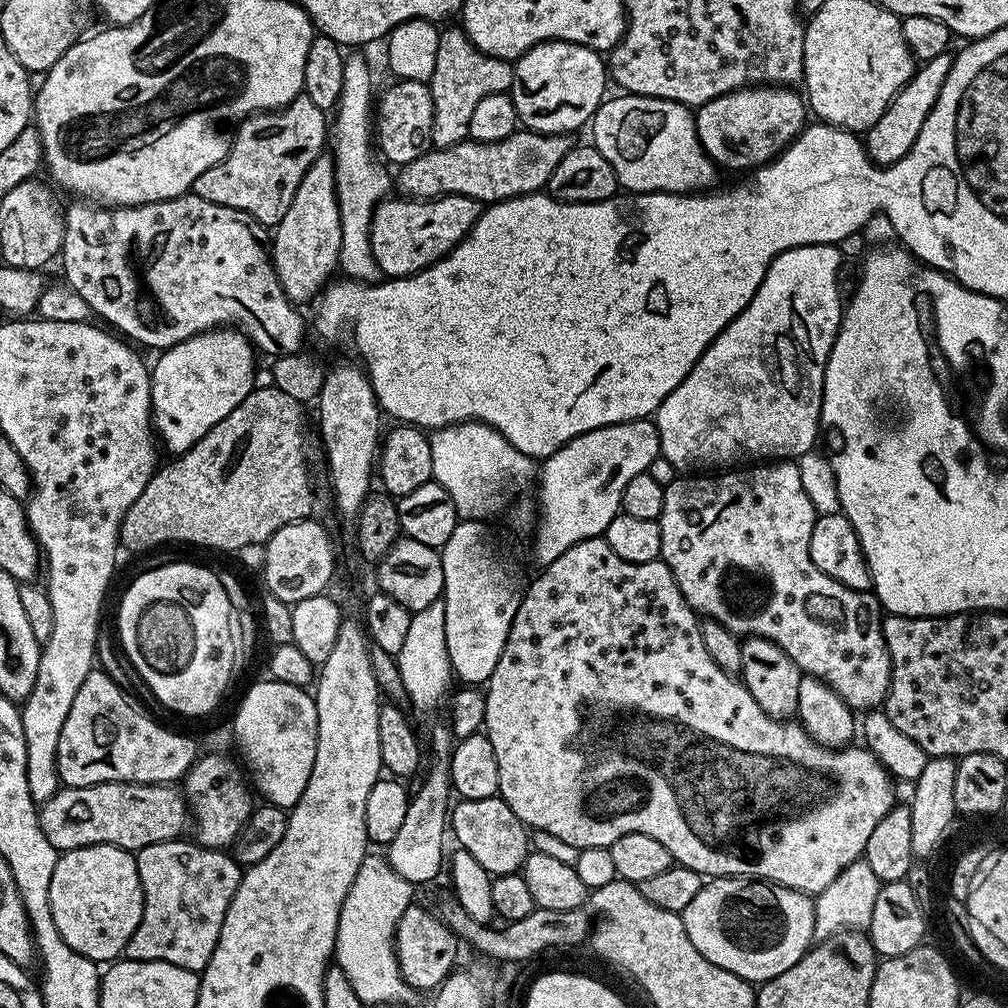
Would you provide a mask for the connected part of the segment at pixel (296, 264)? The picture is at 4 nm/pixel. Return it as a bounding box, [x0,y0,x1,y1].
[270,154,342,306]

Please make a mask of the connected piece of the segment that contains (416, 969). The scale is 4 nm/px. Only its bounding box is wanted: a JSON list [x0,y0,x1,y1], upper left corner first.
[394,906,458,990]

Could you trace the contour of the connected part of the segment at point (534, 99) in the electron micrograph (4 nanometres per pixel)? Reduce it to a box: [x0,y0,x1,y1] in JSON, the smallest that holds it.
[510,40,609,136]

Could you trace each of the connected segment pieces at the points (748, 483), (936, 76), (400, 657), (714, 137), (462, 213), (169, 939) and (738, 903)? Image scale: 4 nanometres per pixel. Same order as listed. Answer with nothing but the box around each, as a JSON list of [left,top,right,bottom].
[[659,462,892,710],[862,51,953,164],[395,599,454,712],[695,86,806,170],[370,196,482,278],[123,838,242,974],[682,876,818,982]]

